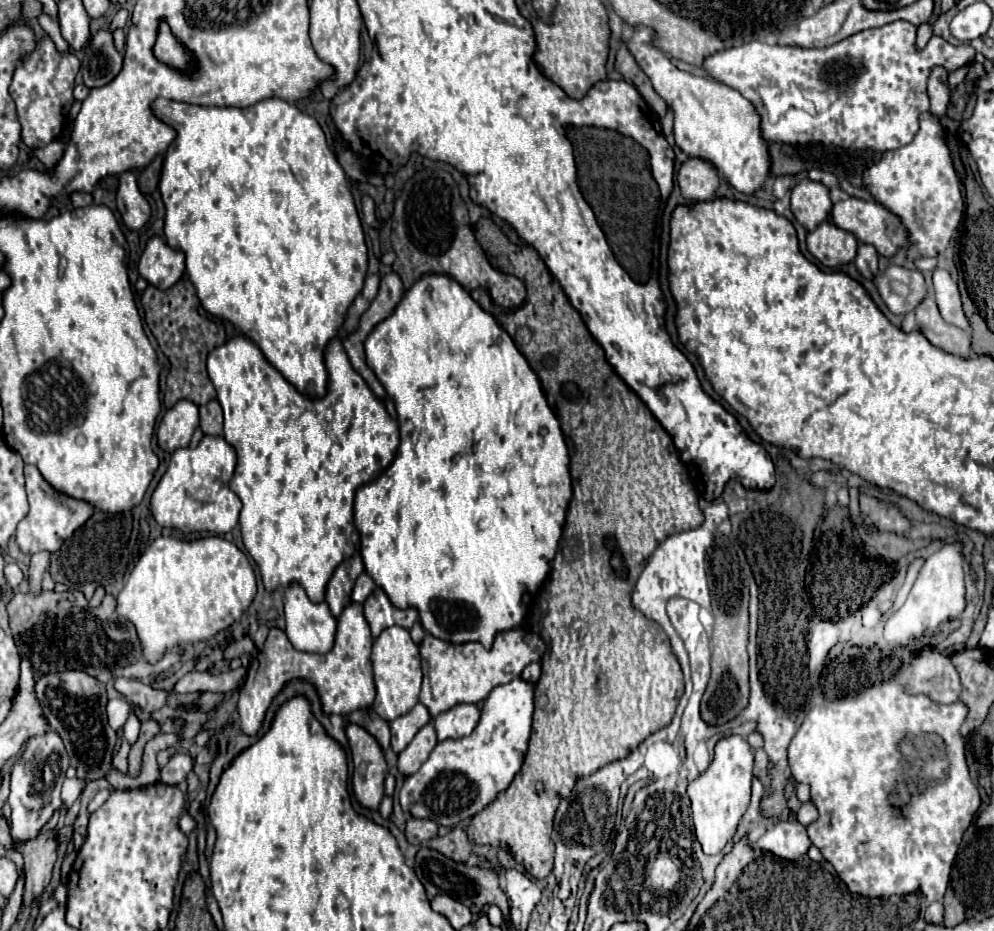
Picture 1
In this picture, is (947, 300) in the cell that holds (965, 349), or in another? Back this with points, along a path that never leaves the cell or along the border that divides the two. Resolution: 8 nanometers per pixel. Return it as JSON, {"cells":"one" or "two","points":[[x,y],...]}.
{"cells":"two","points":[[933,294],[935,297],[936,304],[938,305],[941,317],[948,324],[951,324],[952,326],[957,326],[962,330],[971,331]]}

